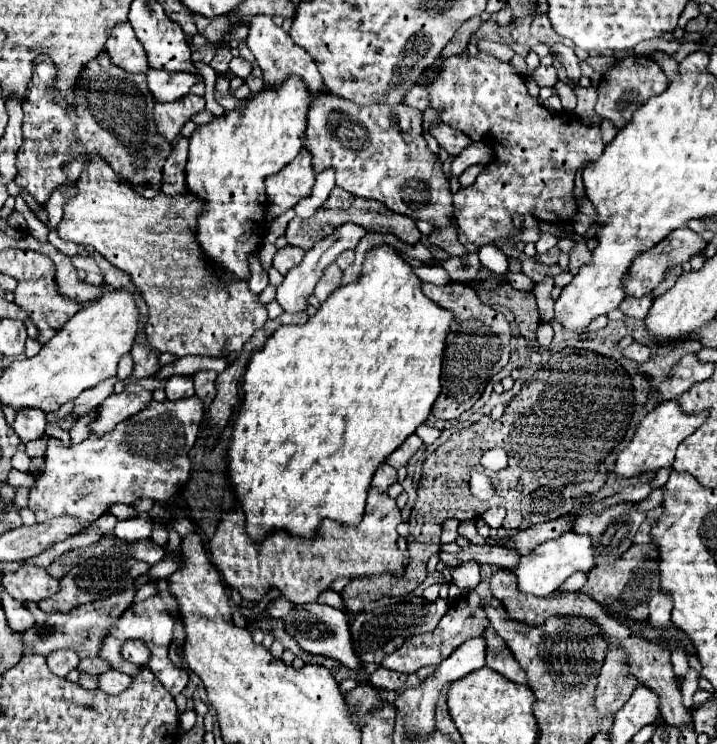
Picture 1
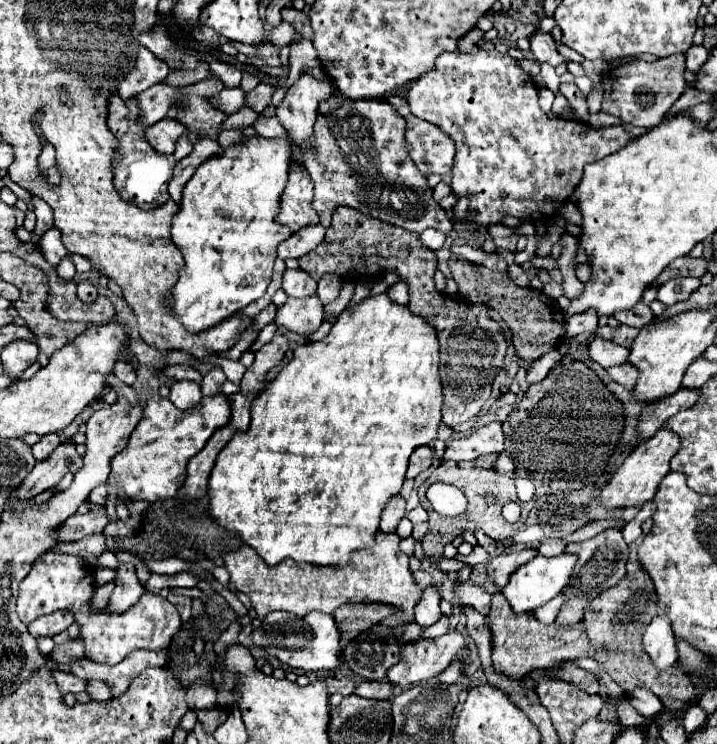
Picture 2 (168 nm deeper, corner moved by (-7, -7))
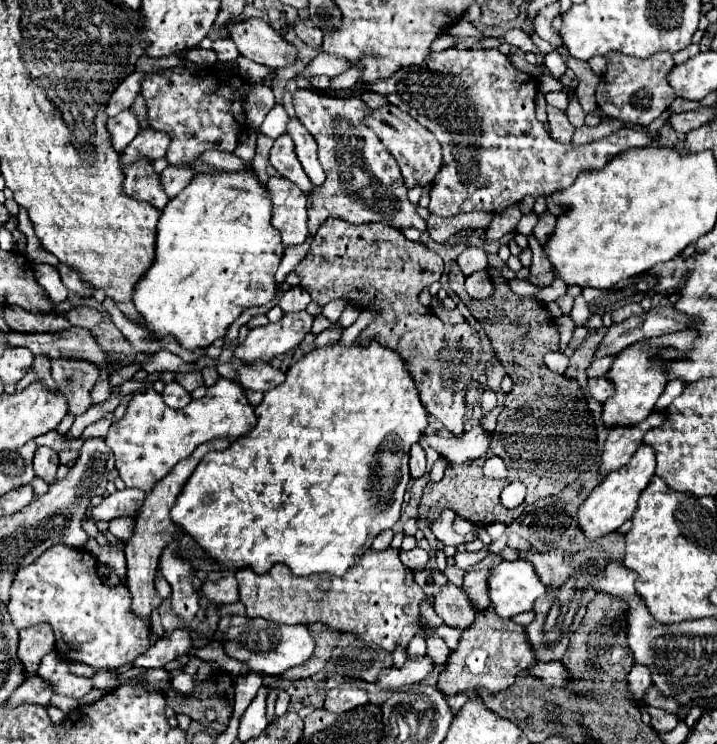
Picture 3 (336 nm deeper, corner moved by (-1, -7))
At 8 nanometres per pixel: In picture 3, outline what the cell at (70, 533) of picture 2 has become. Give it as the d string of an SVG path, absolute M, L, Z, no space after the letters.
M124 488L124 490L116 490L114 494L106 496L102 500L102 504L88 508L82 522L110 522L112 518L118 516L136 516L144 504L144 494L138 492L136 488Z

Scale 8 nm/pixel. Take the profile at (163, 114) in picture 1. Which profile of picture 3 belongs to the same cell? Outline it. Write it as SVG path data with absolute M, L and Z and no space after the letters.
M144 128L138 132L138 136L124 148L122 154L122 168L126 164L132 164L136 158L148 158L148 160L158 160L166 156L170 144L170 136L166 132L154 130L154 128Z

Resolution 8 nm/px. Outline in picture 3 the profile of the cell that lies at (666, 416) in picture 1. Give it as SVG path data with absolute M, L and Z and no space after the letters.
M642 444L642 448L638 448L638 452L634 454L634 460L630 460L626 468L618 468L618 472L610 472L600 482L600 486L596 486L590 492L590 496L582 502L578 510L578 522L584 534L588 538L598 538L620 528L626 520L630 520L638 508L638 496L654 476L654 470L656 470L656 452L650 444Z

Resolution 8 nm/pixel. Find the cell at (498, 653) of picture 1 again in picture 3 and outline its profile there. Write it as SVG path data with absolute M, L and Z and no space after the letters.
M446 584L442 588L442 592L436 594L434 598L436 598L434 610L444 620L444 624L458 628L458 630L466 630L474 622L476 612L470 606L468 596L464 594L462 588L458 588L454 584Z

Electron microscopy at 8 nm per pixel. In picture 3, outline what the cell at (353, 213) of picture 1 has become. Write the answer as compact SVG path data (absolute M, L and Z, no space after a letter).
M328 218L314 236L314 248L306 254L306 260L298 264L296 274L300 278L300 286L310 292L312 300L324 306L334 298L348 298L352 304L358 306L376 306L380 312L378 316L364 328L360 334L360 342L368 342L376 338L380 344L396 350L404 360L414 376L414 382L420 390L420 400L426 410L438 418L452 434L464 432L464 414L466 414L466 386L472 382L472 372L482 362L482 346L476 328L466 320L456 326L444 326L440 318L430 312L430 308L422 306L418 294L432 283L438 281L444 271L442 258L428 250L424 244L410 242L404 238L402 232L396 228L386 228L386 224L360 224L354 226L346 220Z

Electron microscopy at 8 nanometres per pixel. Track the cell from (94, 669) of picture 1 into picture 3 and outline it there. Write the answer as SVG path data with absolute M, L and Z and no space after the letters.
M34 674L18 688L18 692L14 692L14 696L10 698L8 704L16 706L16 704L22 704L22 702L32 702L32 704L46 706L52 696L54 696L54 688L44 678Z

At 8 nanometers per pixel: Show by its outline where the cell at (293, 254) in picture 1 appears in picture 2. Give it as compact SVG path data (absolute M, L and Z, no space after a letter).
M286 270L282 290L292 298L308 298L316 294L316 280L312 280L304 270Z

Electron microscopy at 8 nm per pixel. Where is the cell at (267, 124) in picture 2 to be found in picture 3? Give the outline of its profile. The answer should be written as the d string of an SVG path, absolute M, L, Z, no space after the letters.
M282 134L274 140L274 146L270 150L270 164L288 180L298 184L302 192L310 194L310 178L306 178L306 172L302 170L302 164L298 164L298 156L294 152L294 142L288 134Z

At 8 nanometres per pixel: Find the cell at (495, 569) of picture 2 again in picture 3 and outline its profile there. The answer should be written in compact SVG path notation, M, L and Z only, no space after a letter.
M484 568L484 570L466 572L466 576L464 576L464 592L468 594L470 600L476 602L478 610L490 606L490 592L488 592L490 572L492 572L492 568Z

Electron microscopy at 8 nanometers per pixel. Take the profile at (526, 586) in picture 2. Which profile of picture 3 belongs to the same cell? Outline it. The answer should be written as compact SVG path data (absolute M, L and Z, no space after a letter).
M528 560L500 562L490 576L490 600L502 618L532 610L536 598L546 594L534 566Z

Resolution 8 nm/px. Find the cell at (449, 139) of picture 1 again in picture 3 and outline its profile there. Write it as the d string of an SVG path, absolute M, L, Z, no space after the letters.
M382 106L378 110L372 110L372 114L366 118L366 124L370 124L370 128L374 128L374 134L378 134L378 138L386 144L388 152L396 158L404 184L408 188L412 188L416 184L426 186L434 180L434 176L442 168L442 146L412 116L408 116L406 112L402 112L396 106Z

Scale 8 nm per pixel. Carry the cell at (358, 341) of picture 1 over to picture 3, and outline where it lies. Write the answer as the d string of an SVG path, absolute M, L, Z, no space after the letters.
M374 338L368 340L368 344L350 344L342 346L340 342L326 344L322 348L310 350L304 354L296 364L292 364L286 372L286 380L264 392L264 400L260 406L256 406L256 426L232 442L226 450L222 452L208 452L190 480L186 482L186 488L178 496L178 502L174 504L170 518L172 522L180 524L188 534L194 536L194 540L218 562L224 566L236 570L236 568L252 568L254 572L262 574L268 572L276 562L284 562L294 574L298 576L308 576L308 574L332 574L332 576L344 576L350 566L358 562L358 556L366 552L372 546L372 540L376 534L380 534L386 528L392 528L394 522L400 518L400 508L402 508L402 498L406 484L410 480L408 474L408 452L414 442L420 440L428 426L428 412L424 404L420 402L418 388L414 384L412 374L406 368L406 362L398 352L390 352L388 346L378 344Z

